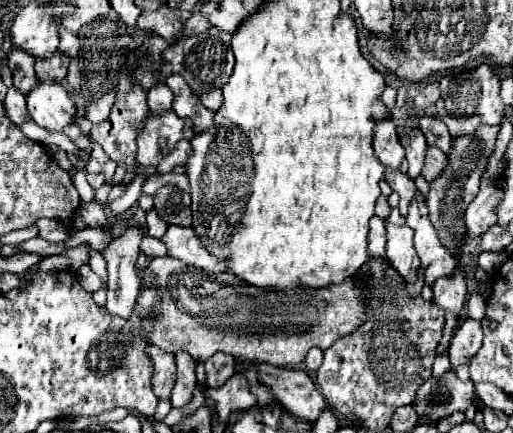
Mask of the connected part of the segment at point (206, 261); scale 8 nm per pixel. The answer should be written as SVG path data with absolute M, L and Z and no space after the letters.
M168 225L166 233L160 237L160 241L166 245L168 249L168 257L180 259L186 265L210 271L210 273L218 273L218 271L226 271L224 261L218 261L212 253L208 253L208 249L202 245L200 237L196 237L194 229L190 227L178 227L178 225Z

